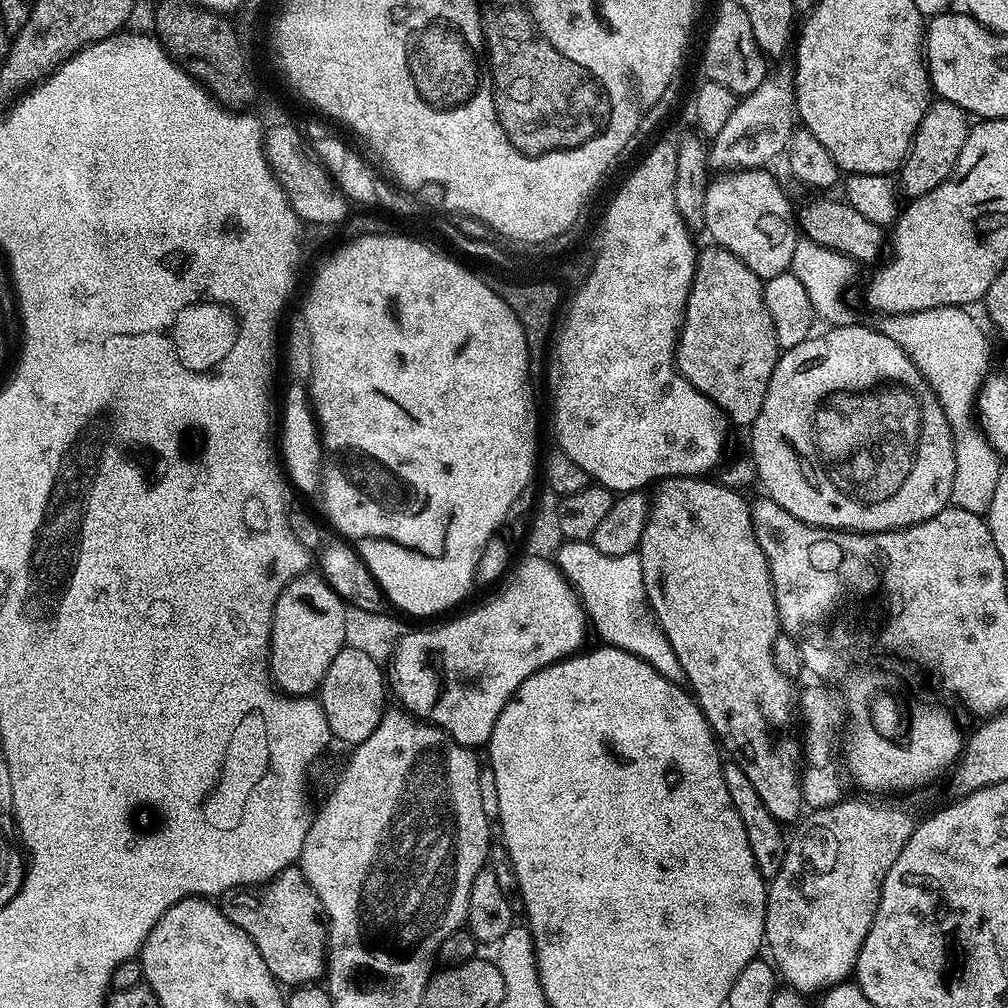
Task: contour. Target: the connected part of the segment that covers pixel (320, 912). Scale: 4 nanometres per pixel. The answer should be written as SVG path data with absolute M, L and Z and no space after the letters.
M300 867L283 868L267 883L243 884L241 888L231 888L221 892L218 897L218 907L222 910L222 914L226 914L226 918L230 918L230 922L234 922L234 926L246 930L254 946L258 946L258 954L262 954L262 962L270 966L270 974L281 985L299 986L305 982L319 981L325 975L328 929L324 907Z

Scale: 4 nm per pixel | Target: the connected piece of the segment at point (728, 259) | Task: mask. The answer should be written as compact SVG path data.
M719 246L711 247L701 247L696 258L696 273L692 279L690 294L684 307L684 325L680 328L680 338L676 342L676 370L690 382L690 386L697 388L706 398L710 398L710 402L714 402L733 425L751 426L762 410L762 402L766 402L766 390L770 386L770 378L774 374L774 366L780 358L782 349L774 334L774 322L770 322L770 310L766 310L764 281L759 280L754 274L754 270L750 270L750 266L746 266L746 262L742 262L742 258L738 258L730 250Z

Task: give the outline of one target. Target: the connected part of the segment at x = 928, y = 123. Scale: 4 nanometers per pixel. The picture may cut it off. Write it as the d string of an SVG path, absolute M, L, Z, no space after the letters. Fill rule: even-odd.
M933 99L914 134L908 157L898 169L899 191L903 195L905 192L905 197L915 198L934 190L943 180L948 179L948 175L958 162L958 154L962 154L962 146L968 137L969 127L969 113L963 112L949 100Z

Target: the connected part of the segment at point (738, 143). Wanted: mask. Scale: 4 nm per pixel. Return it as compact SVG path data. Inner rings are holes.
M769 75L750 95L737 103L734 114L722 126L717 136L711 137L708 162L713 169L747 170L763 169L776 155L787 149L788 141L797 127L796 90L791 79Z

